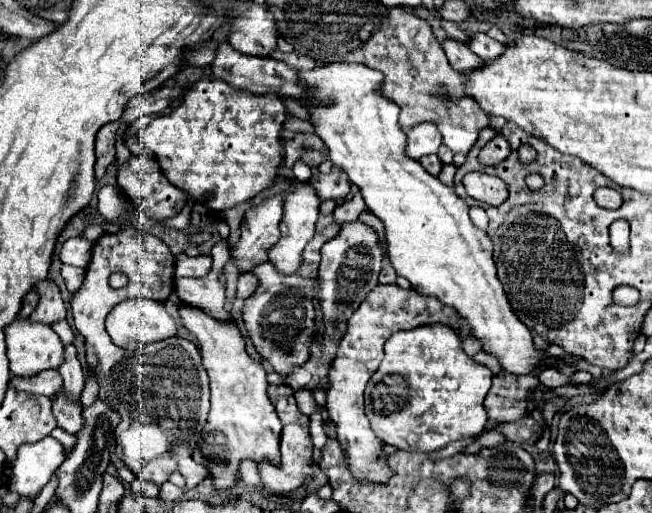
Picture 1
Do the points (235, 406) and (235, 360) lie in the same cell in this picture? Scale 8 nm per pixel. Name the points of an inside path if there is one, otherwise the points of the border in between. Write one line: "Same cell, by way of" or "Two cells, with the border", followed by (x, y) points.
Same cell, by way of (229, 400)

